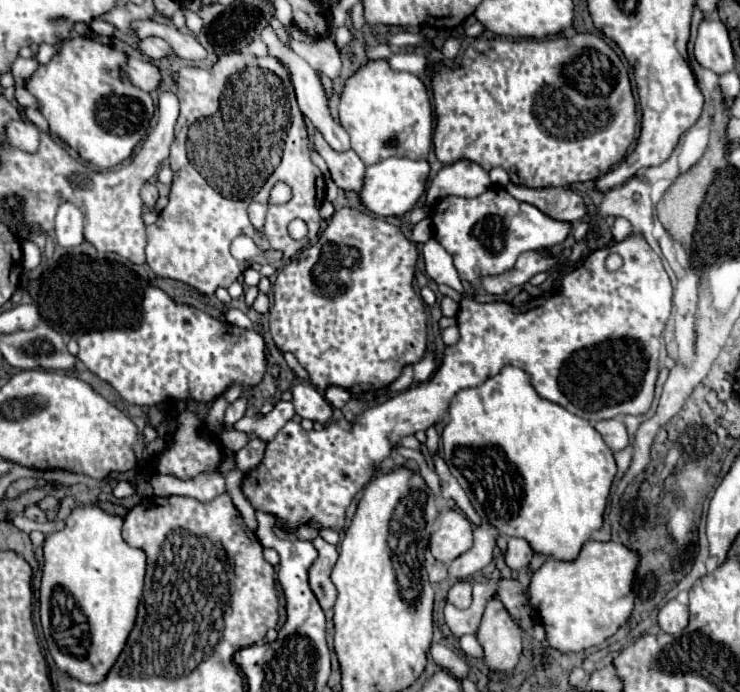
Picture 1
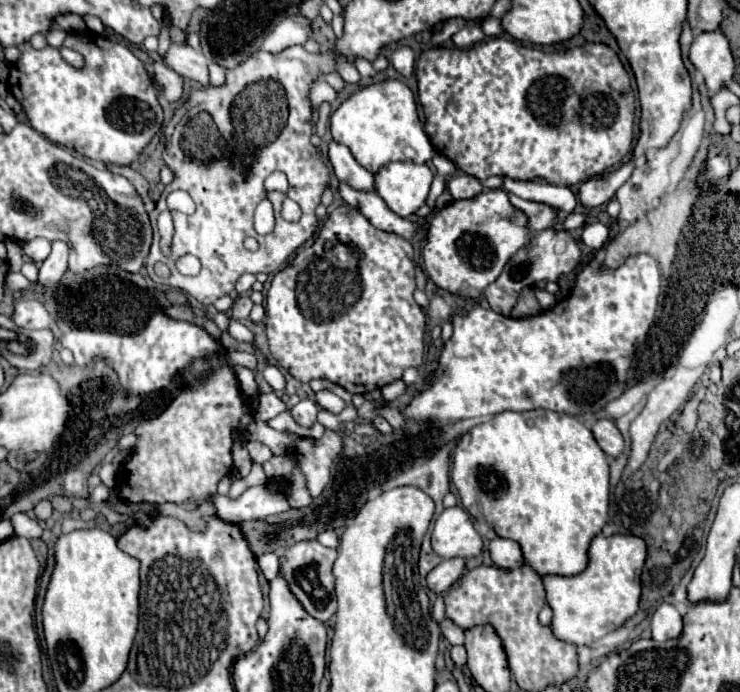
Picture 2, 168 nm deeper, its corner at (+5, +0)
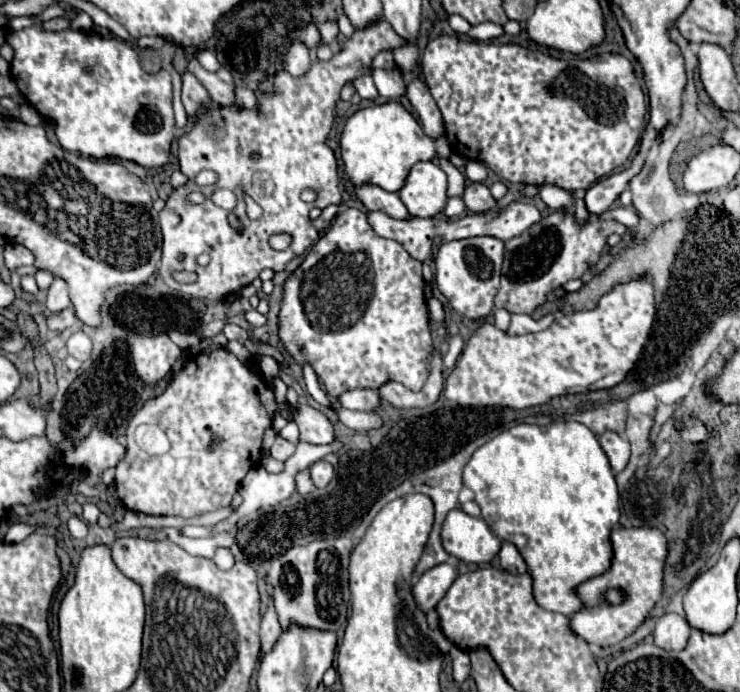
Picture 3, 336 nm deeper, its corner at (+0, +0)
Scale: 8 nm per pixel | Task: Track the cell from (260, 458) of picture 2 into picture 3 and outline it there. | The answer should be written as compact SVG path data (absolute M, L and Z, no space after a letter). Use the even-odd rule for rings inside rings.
M277 437L277 441L271 447L271 457L281 461L281 463L285 463L293 453L295 453L295 445L285 441L285 439L281 439L281 437Z

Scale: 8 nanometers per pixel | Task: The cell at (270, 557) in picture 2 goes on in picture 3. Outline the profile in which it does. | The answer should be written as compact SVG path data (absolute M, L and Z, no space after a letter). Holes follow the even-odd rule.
M267 587L269 593L269 605L267 605L267 613L261 619L261 651L267 653L271 651L271 647L275 645L277 637L281 635L281 625L277 621L277 613L273 609L273 587Z

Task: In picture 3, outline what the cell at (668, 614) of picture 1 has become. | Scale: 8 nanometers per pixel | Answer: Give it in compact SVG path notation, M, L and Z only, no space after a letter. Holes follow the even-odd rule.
M667 613L661 619L657 619L653 637L659 647L671 649L671 651L681 651L687 645L689 629L691 627L685 617L675 615L675 613Z

